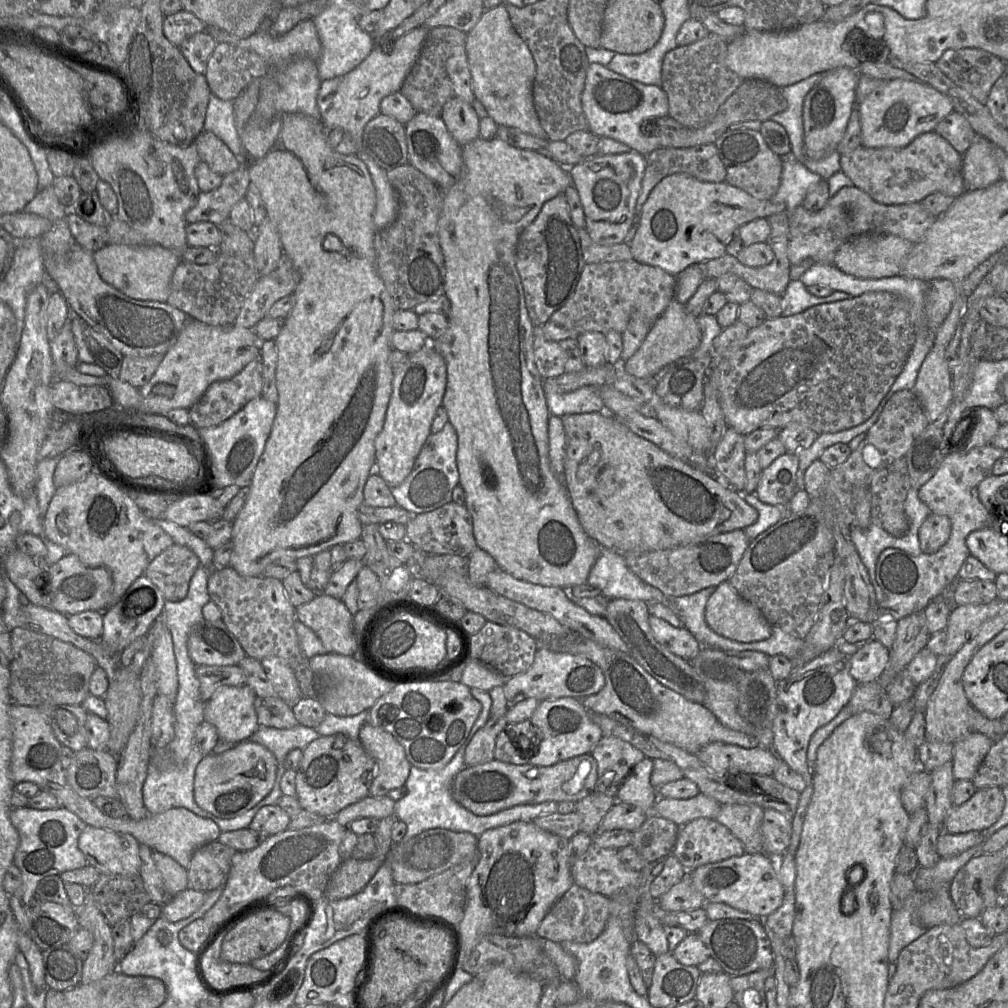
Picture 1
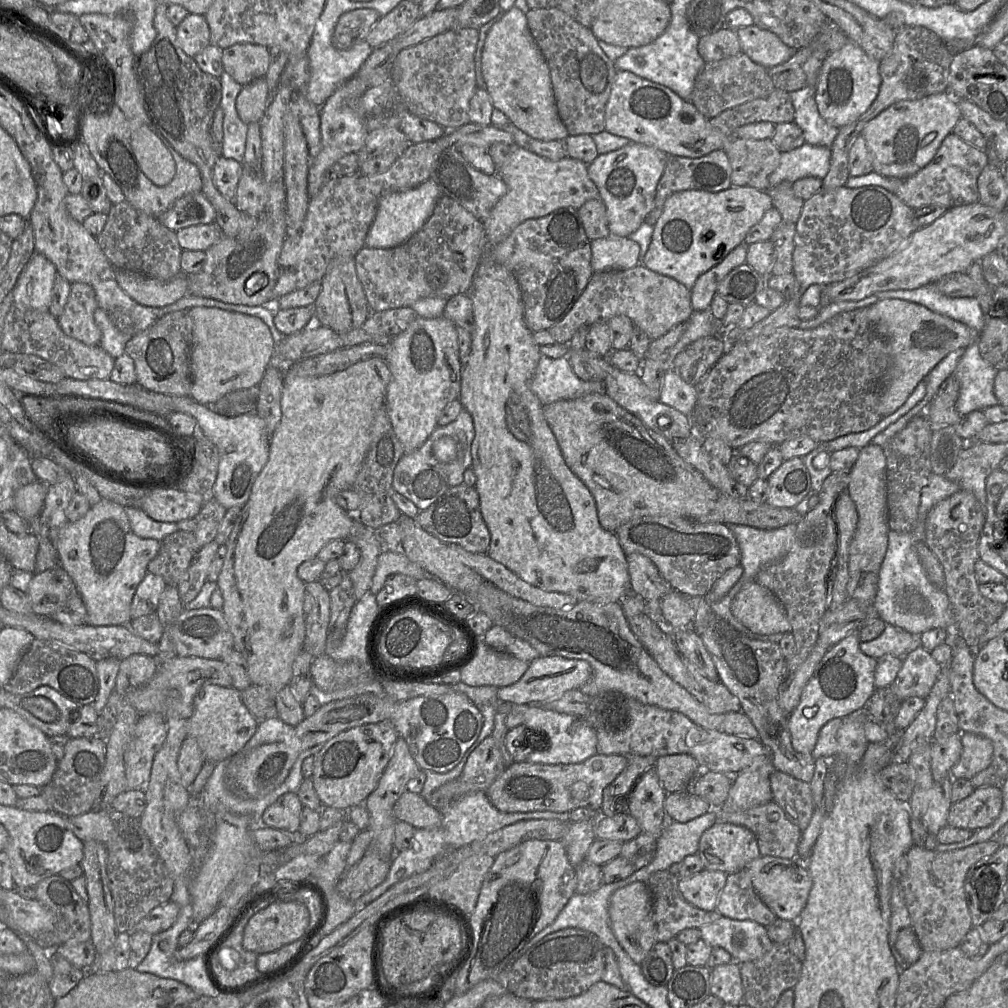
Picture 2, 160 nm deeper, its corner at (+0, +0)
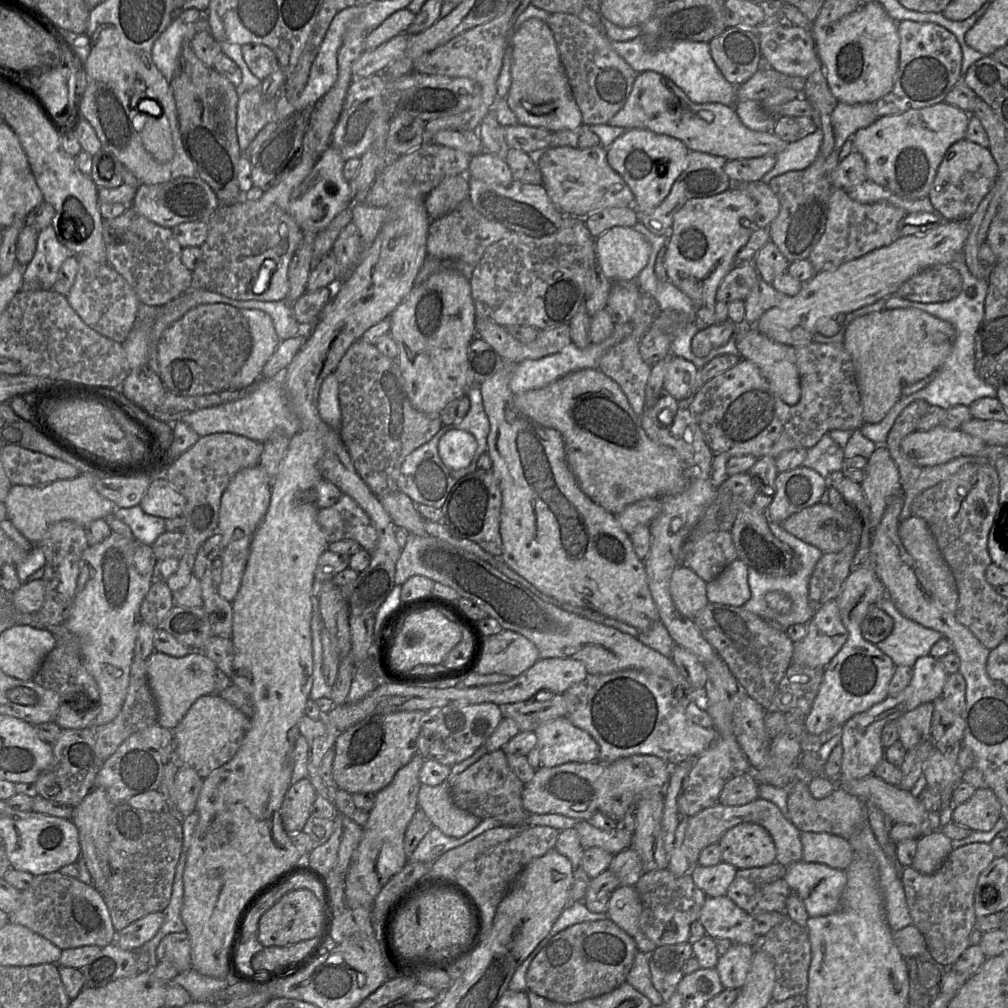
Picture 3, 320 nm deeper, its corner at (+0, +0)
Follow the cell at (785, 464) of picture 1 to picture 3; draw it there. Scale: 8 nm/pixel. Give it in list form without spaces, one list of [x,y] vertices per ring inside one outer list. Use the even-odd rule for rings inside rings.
[[[803,465],[778,473],[773,499],[765,511],[768,519],[781,523],[804,508],[820,503],[828,486],[828,479]]]

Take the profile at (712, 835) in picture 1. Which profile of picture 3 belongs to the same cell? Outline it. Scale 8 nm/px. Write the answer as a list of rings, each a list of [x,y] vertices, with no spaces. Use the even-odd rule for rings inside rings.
[[[745,822],[729,829],[718,841],[722,861],[738,869],[763,867],[775,862],[776,847],[761,825]]]

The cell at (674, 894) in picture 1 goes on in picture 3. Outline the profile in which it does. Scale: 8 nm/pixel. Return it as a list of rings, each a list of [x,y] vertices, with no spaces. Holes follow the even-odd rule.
[[[721,861],[714,866],[693,865],[689,874],[707,897],[718,897],[726,895],[737,871],[734,865]]]

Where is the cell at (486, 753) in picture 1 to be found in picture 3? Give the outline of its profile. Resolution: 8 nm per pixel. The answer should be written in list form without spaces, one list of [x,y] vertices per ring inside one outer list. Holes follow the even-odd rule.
[[[498,749],[492,752],[488,752],[485,755],[483,755],[480,759],[478,759],[475,763],[470,765],[467,769],[465,769],[463,772],[459,773],[455,777],[449,777],[449,786],[450,786],[450,795],[452,798],[452,801],[454,804],[459,807],[460,809],[467,811],[481,819],[484,818],[494,818],[502,823],[502,826],[519,826],[519,825],[525,825],[527,817],[532,814],[525,810],[522,803],[522,793],[524,789],[524,783],[515,775],[515,773],[512,771],[510,766],[507,762],[507,756],[503,752],[502,749]]]

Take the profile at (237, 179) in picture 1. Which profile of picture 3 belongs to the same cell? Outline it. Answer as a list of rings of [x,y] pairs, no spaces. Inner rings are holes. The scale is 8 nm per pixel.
[[[198,176],[179,177],[169,182],[155,185],[139,185],[131,207],[149,221],[173,228],[181,223],[208,221],[220,206],[213,190]]]

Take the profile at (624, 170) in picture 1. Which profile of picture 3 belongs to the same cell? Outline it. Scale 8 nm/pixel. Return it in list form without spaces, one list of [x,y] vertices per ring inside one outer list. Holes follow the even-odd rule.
[[[633,128],[627,129],[607,148],[607,161],[630,187],[635,198],[633,208],[639,214],[654,209],[667,197],[686,167],[689,151],[676,138],[647,129]]]

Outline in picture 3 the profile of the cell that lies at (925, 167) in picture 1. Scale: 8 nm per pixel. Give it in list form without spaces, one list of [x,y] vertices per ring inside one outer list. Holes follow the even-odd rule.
[[[964,138],[948,148],[927,198],[947,221],[968,221],[992,189],[998,175],[998,166],[989,148]]]

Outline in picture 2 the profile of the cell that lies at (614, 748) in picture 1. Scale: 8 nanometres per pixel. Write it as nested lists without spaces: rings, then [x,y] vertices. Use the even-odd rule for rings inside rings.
[[[653,756],[625,757],[628,760],[626,768],[603,791],[603,801],[598,817],[629,813],[630,794],[635,784],[647,769],[655,766],[657,760]]]

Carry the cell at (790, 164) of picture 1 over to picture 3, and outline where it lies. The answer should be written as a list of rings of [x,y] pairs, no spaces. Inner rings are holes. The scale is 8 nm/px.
[[[817,129],[814,133],[789,143],[788,146],[777,155],[777,161],[771,171],[761,179],[769,184],[770,181],[788,171],[803,170],[809,167],[817,158],[823,142],[823,131]]]

